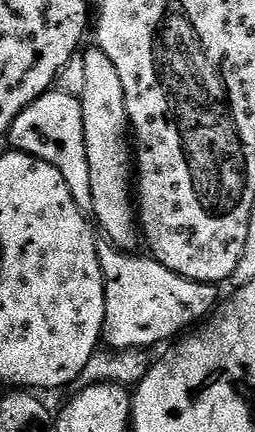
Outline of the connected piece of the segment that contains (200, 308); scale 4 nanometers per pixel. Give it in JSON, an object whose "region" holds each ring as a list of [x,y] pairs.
{"region":[[[110,243],[99,246],[99,262],[105,283],[102,340],[106,344],[108,341],[112,350],[151,351],[154,345],[162,341],[174,342],[180,335],[198,326],[216,308],[220,300],[220,290],[216,286],[185,279],[166,269],[150,255],[134,257],[133,254],[131,251],[117,249]]]}

